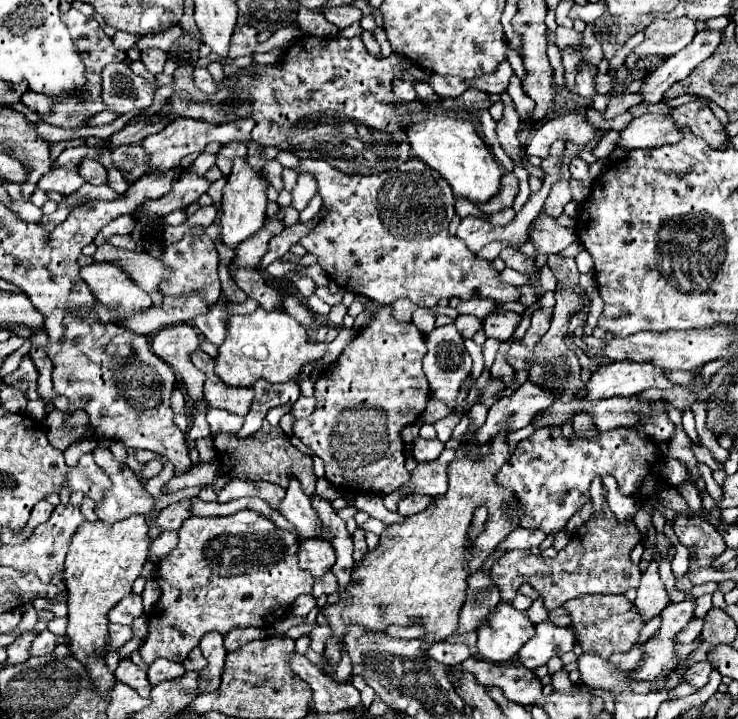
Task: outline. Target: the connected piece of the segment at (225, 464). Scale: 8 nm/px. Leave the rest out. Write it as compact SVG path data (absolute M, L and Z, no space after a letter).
M264 421L260 431L256 431L250 437L244 437L244 439L220 433L214 441L214 447L216 447L216 453L218 453L220 471L222 471L222 481L218 481L214 485L216 491L226 483L224 479L228 479L228 477L278 483L282 487L288 487L288 475L294 475L294 477L298 477L298 481L302 483L302 489L306 493L314 493L318 477L312 471L312 459L306 453L298 451L288 441L288 437L284 435L284 431L280 427L272 427L270 423Z

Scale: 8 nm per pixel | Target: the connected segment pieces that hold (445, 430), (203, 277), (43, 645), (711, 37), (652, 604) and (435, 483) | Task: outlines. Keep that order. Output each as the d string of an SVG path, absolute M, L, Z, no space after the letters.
M464 400L463 404L464 405L459 406L459 415L454 415L454 413L452 413L452 415L448 415L448 417L440 419L440 421L434 421L434 429L436 429L436 433L438 433L438 439L440 439L442 443L446 443L446 441L450 439L450 435L452 435L452 429L454 429L454 427L456 427L456 423L460 421L463 412L466 409L469 409L466 400Z
M188 231L182 241L174 243L174 245L166 245L164 247L164 255L162 261L164 265L168 265L174 273L170 279L164 281L160 291L153 291L149 293L153 304L159 304L162 301L163 295L161 293L170 293L170 295L178 295L182 291L200 291L200 295L210 301L210 303L218 303L220 295L222 295L222 287L220 287L220 279L218 279L218 253L214 249L214 243L210 237L206 237L206 241L202 239L204 235L194 235L192 231Z
M44 629L42 633L38 633L36 641L32 643L32 649L30 649L30 655L50 655L56 647L56 635L48 629Z
M716 29L698 31L684 49L680 49L672 57L666 57L660 67L648 75L646 83L640 89L644 103L660 103L668 87L672 87L676 81L686 79L696 65L700 65L706 57L714 53L720 43L720 37L722 31Z
M650 561L650 567L642 573L642 581L636 591L638 591L638 595L636 595L634 605L638 607L638 611L646 619L658 615L670 603L664 583L658 577L658 563L656 561Z
M444 449L444 453L436 461L418 463L416 469L410 473L408 485L402 485L402 489L410 493L420 495L444 495L448 489L448 477L446 477L446 465L456 457L458 449Z

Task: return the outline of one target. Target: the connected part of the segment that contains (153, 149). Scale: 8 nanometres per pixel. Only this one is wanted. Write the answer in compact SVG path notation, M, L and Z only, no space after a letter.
M178 117L174 119L172 123L168 123L160 133L156 135L148 135L144 141L142 141L142 147L146 149L146 153L150 155L150 165L152 165L152 173L164 173L168 169L180 169L180 159L184 155L190 155L190 153L200 153L208 143L212 141L242 141L246 143L250 139L250 131L254 127L254 121L252 119L238 119L238 121L232 121L232 123L220 123L220 125L214 125L214 123L208 123L208 121L202 121L202 119L190 119L190 117Z

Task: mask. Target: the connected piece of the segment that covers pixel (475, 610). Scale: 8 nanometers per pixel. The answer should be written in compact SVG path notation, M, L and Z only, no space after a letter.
M482 571L468 577L468 593L466 603L460 611L460 625L456 633L466 633L478 629L480 623L484 623L484 617L496 609L500 603L500 593L490 581L490 577Z

